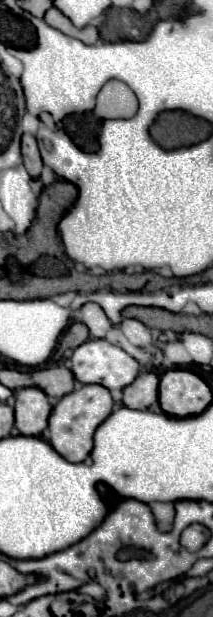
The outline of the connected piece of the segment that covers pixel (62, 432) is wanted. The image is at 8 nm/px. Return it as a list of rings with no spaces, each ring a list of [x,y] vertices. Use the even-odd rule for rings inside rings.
[[[85,384],[77,390],[73,390],[71,394],[63,396],[51,416],[49,416],[49,430],[51,430],[51,446],[69,462],[83,462],[87,460],[87,456],[93,450],[93,434],[97,430],[99,424],[105,422],[105,418],[111,414],[113,410],[113,398],[111,392],[101,386],[101,384]]]

